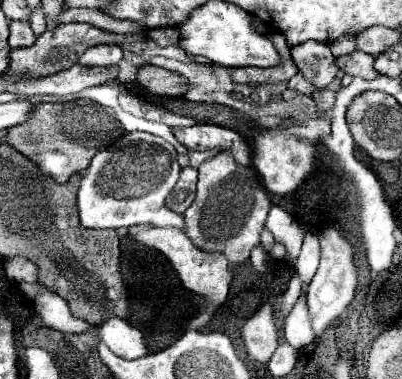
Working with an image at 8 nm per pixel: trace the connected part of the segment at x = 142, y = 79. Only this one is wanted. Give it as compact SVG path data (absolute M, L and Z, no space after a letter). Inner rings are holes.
M141 66L137 70L137 82L155 96L181 96L185 94L185 88L189 88L189 84L175 72L171 74L153 66Z

